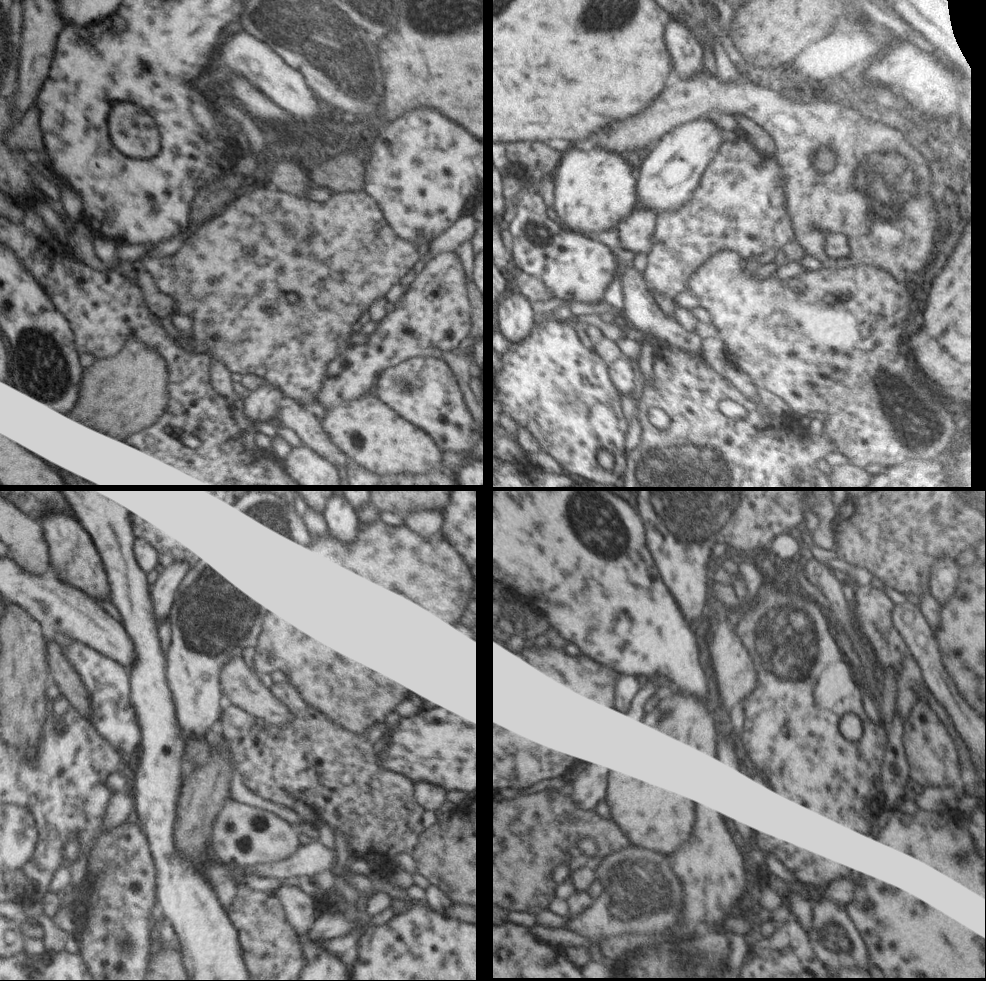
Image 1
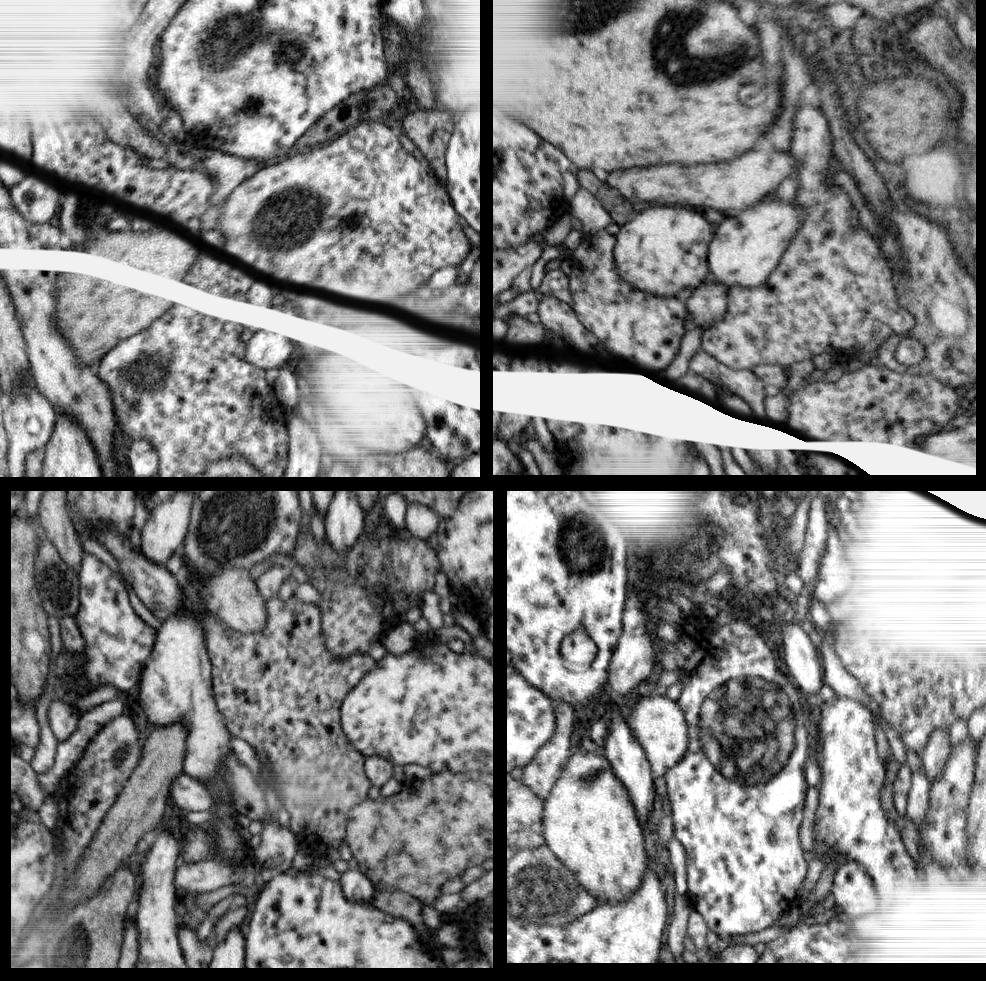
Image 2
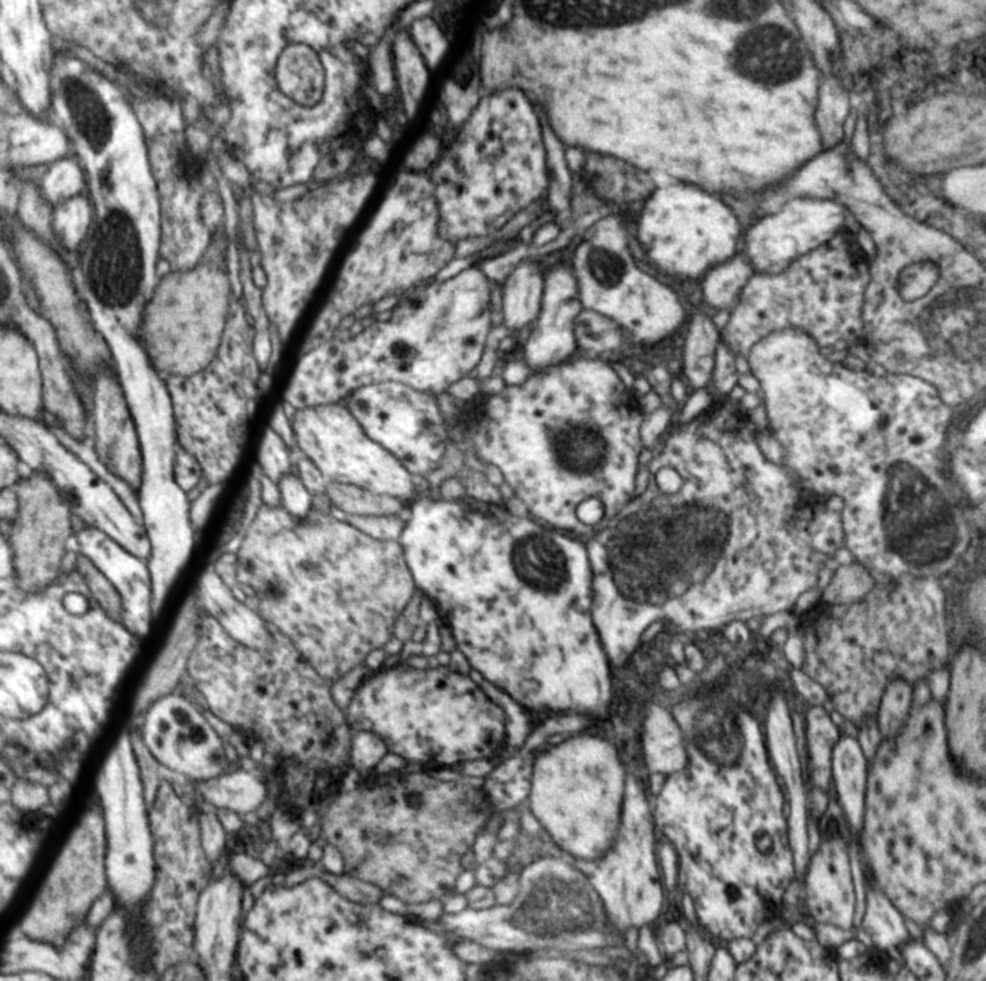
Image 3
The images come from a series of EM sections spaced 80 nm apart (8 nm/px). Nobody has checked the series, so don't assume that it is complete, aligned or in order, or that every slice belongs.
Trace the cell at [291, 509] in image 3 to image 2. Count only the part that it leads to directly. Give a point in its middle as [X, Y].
[346, 521]

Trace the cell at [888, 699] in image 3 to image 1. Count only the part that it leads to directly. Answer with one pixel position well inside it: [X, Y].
[945, 573]

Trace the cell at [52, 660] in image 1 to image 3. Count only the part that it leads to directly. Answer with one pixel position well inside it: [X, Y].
[104, 591]

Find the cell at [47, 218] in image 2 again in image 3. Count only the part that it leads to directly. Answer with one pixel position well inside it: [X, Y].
[71, 223]

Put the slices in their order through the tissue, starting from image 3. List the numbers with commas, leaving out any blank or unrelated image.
3, 1, 2

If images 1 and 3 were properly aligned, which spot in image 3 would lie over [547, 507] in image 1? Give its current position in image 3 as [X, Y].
[494, 540]

